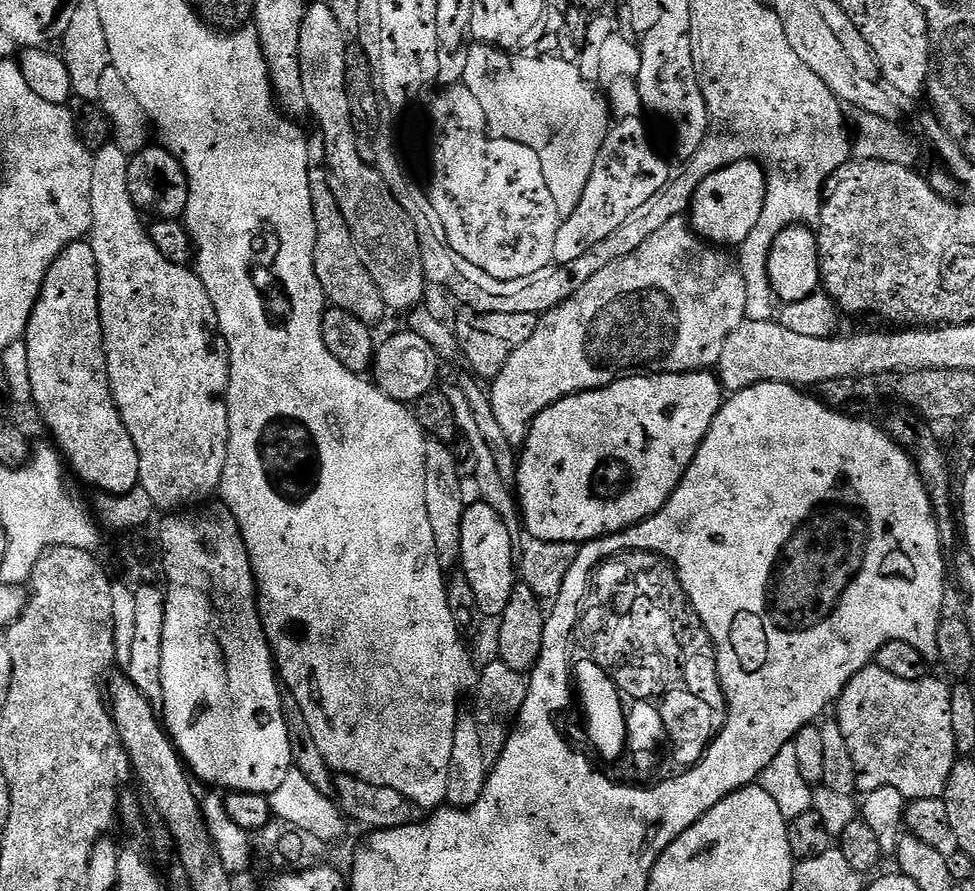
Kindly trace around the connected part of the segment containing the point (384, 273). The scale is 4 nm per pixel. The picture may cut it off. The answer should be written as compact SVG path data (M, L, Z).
M309 3L308 13L300 27L300 61L302 62L302 90L306 90L306 102L311 119L316 119L315 127L324 136L326 142L326 164L330 190L334 190L334 198L338 198L338 210L342 210L342 218L346 218L346 226L350 226L350 234L354 238L354 246L358 250L358 258L362 258L362 266L370 270L370 278L374 278L374 286L382 294L385 305L401 314L417 307L424 296L424 263L420 253L420 239L414 230L414 222L410 222L410 214L398 202L393 185L387 184L379 176L379 172L367 159L360 157L360 144L356 141L358 124L352 115L352 103L348 97L346 82L346 54L350 43L344 37L345 25L332 12L331 3Z

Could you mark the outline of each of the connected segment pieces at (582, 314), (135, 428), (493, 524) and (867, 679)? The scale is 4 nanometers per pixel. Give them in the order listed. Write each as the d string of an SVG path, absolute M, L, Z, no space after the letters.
M684 216L670 218L634 254L602 266L570 299L543 313L534 334L510 354L502 374L490 384L494 414L506 439L524 445L534 418L564 396L593 392L625 376L715 369L726 338L744 323L746 314L746 282L734 260L724 252L701 240Z
M115 142L97 149L92 159L90 184L90 214L92 215L92 230L90 243L94 250L94 262L98 262L98 294L100 295L100 321L104 335L104 353L108 363L108 381L112 387L112 397L120 411L122 422L128 428L130 438L134 438L134 446L138 450L138 466L140 467L139 485L150 494L155 507L162 510L184 510L189 506L199 505L207 501L211 492L215 493L220 487L220 479L228 457L228 383L230 382L230 354L228 343L220 333L218 314L214 310L214 302L210 302L210 294L199 276L191 267L175 264L162 256L158 246L148 236L148 228L143 224L142 213L136 203L130 198L129 188L129 153L124 152Z
M483 502L469 503L464 509L462 518L462 550L459 567L470 582L477 598L477 611L481 617L498 618L506 610L506 602L510 602L510 594L518 583L518 572L514 567L514 545L510 538L510 530L498 514Z
M869 666L863 668L845 687L838 703L835 705L835 723L839 724L842 730L842 738L846 738L846 746L850 746L850 758L854 758L856 767L856 786L861 793L867 794L878 790L882 786L890 786L904 795L905 801L913 800L938 800L944 795L944 787L950 778L950 770L958 759L956 743L954 742L954 730L950 730L950 698L952 697L949 685L943 684L940 680L925 678L923 680L907 680L906 678L894 678L894 674L886 674L886 670Z

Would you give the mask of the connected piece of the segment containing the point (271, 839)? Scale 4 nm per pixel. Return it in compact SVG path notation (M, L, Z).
M293 768L286 774L284 782L278 786L278 789L269 793L269 809L271 813L280 818L270 820L263 830L253 837L253 847L257 853L264 852L273 855L283 834L290 831L290 827L298 829L305 835L313 836L314 839L322 842L332 842L343 836L347 819L341 812L339 805L329 796L322 794L311 785L310 780L306 778L301 771Z

